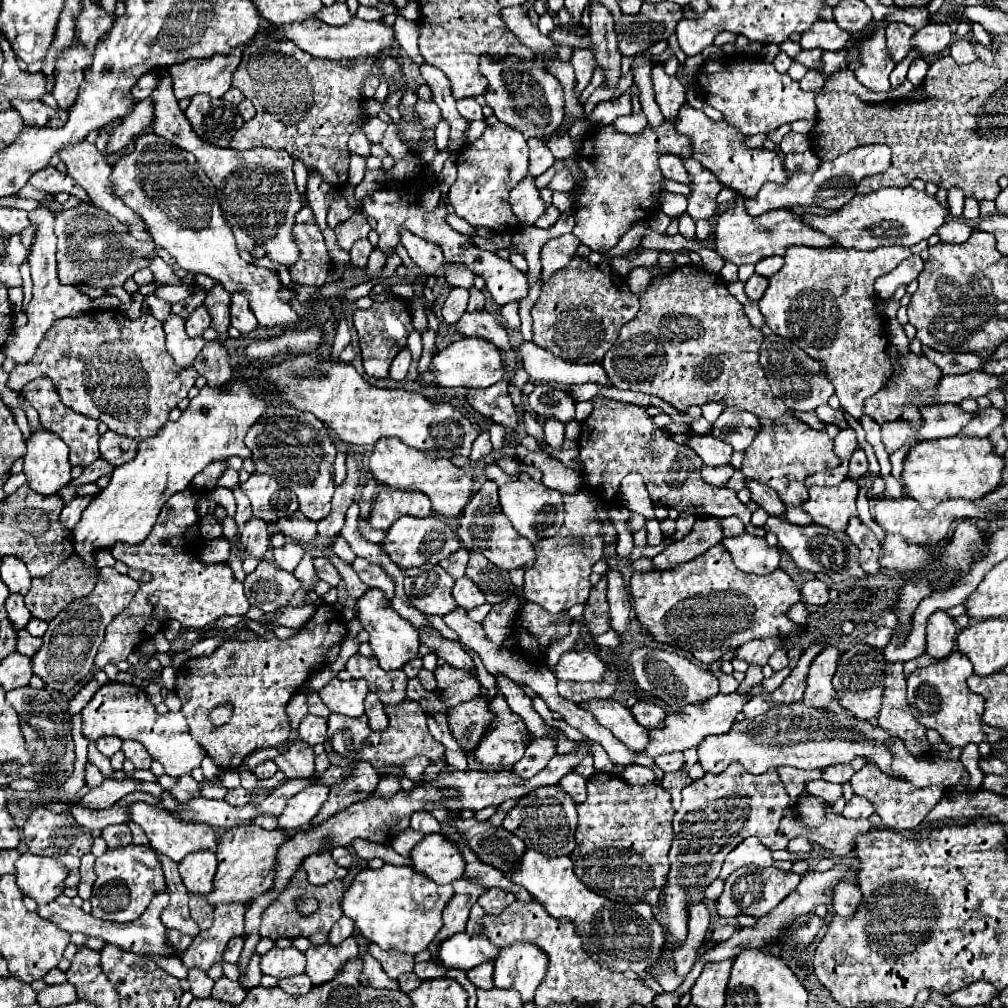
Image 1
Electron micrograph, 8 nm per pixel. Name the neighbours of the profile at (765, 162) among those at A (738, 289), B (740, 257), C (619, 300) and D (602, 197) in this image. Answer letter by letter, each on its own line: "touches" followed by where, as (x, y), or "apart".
A: apart
B: touches (742, 196)
C: apart
D: touches (683, 135)

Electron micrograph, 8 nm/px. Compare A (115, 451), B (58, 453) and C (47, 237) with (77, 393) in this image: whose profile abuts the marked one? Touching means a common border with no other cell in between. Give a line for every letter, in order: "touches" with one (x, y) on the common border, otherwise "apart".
A: touches (123, 434)
B: apart
C: touches (46, 332)

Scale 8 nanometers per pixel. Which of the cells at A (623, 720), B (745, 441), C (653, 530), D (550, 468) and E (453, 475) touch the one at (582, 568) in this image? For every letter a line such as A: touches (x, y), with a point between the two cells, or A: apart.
A: apart
B: apart
C: apart
D: touches (572, 493)
E: apart

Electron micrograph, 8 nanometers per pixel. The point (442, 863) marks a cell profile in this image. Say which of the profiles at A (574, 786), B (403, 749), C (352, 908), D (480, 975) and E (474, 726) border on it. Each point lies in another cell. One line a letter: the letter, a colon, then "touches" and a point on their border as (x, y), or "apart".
A: apart
B: apart
C: touches (429, 878)
D: apart
E: apart

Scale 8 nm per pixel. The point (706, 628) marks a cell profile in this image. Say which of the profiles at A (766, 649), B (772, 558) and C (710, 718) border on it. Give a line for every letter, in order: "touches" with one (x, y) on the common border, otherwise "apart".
A: touches (762, 639)
B: touches (742, 569)
C: apart

